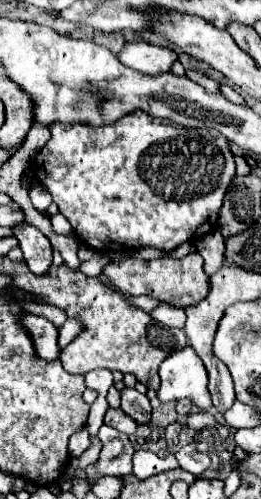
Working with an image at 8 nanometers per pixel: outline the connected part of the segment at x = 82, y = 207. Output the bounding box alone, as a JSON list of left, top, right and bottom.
[32,110,236,252]

